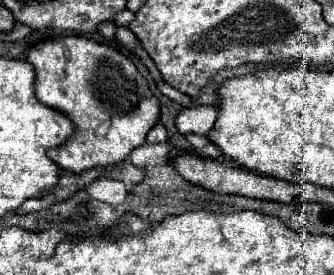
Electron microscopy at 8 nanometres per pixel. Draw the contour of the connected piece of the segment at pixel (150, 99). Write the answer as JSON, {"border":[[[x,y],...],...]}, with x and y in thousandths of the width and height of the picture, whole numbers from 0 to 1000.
{"border":[[[251,131],[144,138],[144,145],[126,145],[102,167],[90,167],[72,196],[78,196],[78,225],[90,225],[102,240],[108,356],[126,378],[186,407],[222,451],[216,495],[186,531],[144,545],[144,567],[186,618],[240,633],[269,611],[341,604],[341,596],[365,589],[401,538],[413,538],[437,516],[443,473],[473,444],[479,393],[473,393],[473,364],[461,356],[461,342],[443,320],[437,284],[413,262],[395,211],[383,211],[377,196],[365,196],[359,182],[347,182],[323,160],[299,160],[299,153],[251,138]]]}

